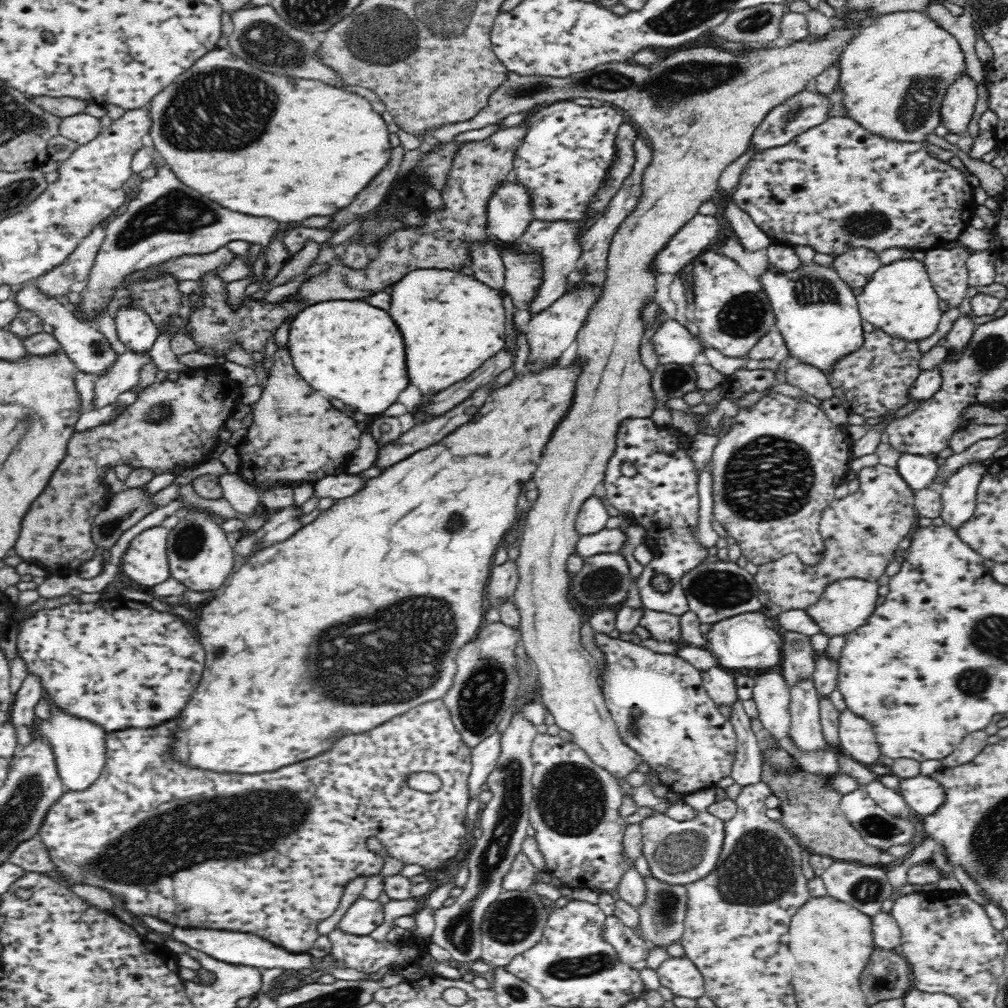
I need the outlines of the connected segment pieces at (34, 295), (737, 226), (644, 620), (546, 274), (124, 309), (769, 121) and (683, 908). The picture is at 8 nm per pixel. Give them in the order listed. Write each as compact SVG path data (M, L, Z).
M32 280L14 288L13 297L20 308L35 312L46 324L54 326L53 335L59 342L68 358L73 360L77 370L86 374L102 374L109 370L111 364L116 360L116 354L110 347L106 336L102 335L98 328L91 323L80 321L74 317L72 308L68 305L58 303L56 296L50 296L41 291L41 288Z
M727 201L725 211L723 211L721 217L728 219L731 229L734 230L735 237L746 251L756 252L759 250L767 250L770 244L772 244L768 235L760 230L750 218L750 215L746 214L742 209L739 209L734 204L734 201Z
M644 608L642 616L640 616L639 625L646 628L650 632L650 637L654 640L685 644L680 637L679 616Z
M533 219L524 234L517 240L515 247L518 253L522 253L524 257L536 253L538 259L540 259L540 269L542 269L540 286L538 286L534 298L528 304L530 316L540 314L543 310L546 310L568 290L570 286L568 284L568 274L579 268L580 249L578 249L578 238L581 235L576 233L578 226L582 226L582 223L544 222Z
M123 305L114 314L117 335L127 349L147 352L152 348L159 328L143 308Z
M811 85L802 88L798 94L790 96L788 100L766 114L762 124L753 132L751 143L754 144L754 150L760 151L774 146L782 146L790 142L792 138L798 136L802 131L822 124L828 117L832 117L830 116L830 109L833 102L831 96L818 92Z
M646 878L646 902L637 908L640 913L640 936L650 946L668 947L682 939L685 932L684 921L687 912L688 896L684 885L670 885L656 878Z

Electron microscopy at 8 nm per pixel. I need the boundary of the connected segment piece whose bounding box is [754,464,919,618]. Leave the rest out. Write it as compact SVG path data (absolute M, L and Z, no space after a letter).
M882 464L864 468L856 476L860 479L860 487L843 499L831 502L822 513L819 534L825 550L816 564L804 564L798 556L786 555L778 560L758 566L754 580L758 587L758 598L762 603L761 612L767 617L775 618L786 610L805 610L816 604L824 594L825 588L834 581L845 578L869 579L877 582L886 572L888 564L894 562L899 552L898 544L910 537L917 527L917 512L914 510L915 492L898 474L897 468L888 468Z

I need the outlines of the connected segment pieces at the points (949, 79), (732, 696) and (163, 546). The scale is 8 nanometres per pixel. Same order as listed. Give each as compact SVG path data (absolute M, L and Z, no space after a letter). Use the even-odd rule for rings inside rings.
M898 10L898 12L890 12L890 14L874 17L871 22L867 23L866 26L863 26L863 28L855 34L854 38L852 38L849 44L843 49L839 58L841 64L839 84L843 90L840 101L842 101L842 104L844 104L848 110L847 116L858 122L860 126L863 126L872 134L877 134L884 138L893 138L898 142L921 142L925 140L926 134L930 134L936 126L940 126L941 102L944 100L945 94L960 77L967 75L966 55L964 55L964 51L962 51L958 40L950 31L938 24L926 10Z
M712 668L708 672L701 672L703 687L707 690L708 696L718 708L730 706L738 700L736 683L733 673L720 668Z
M156 526L144 530L142 534L130 541L128 550L121 555L121 570L128 578L146 587L154 587L170 578L170 569L167 559L168 530L162 526Z

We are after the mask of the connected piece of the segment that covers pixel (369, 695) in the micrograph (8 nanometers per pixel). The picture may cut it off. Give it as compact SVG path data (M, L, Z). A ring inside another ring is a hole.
M573 351L546 366L541 362L526 364L508 384L490 394L488 402L471 422L448 434L442 442L412 454L412 457L398 462L396 466L382 471L376 477L364 480L362 488L352 496L335 500L330 508L320 511L313 522L294 532L294 535L258 551L235 568L222 591L208 599L199 615L196 628L202 648L208 652L206 670L190 700L174 719L178 721L178 728L176 732L170 732L172 742L166 755L186 767L215 773L274 772L282 766L318 756L322 750L328 750L328 746L336 738L344 734L366 732L422 702L443 698L446 690L452 686L452 678L457 672L454 662L458 650L474 640L482 627L482 619L485 618L482 602L493 568L493 557L504 543L505 535L518 521L518 496L524 490L536 488L532 476L542 460L542 452L550 440L550 434L554 432L558 422L570 412L572 396L576 394L574 388L578 386L577 380L584 365L585 362L581 362Z

